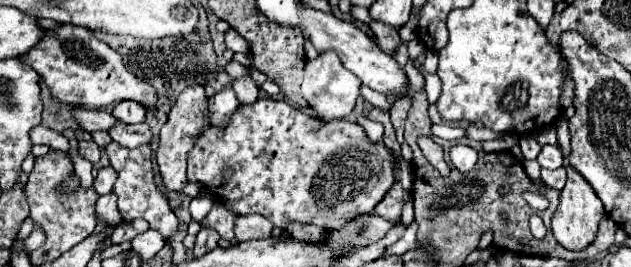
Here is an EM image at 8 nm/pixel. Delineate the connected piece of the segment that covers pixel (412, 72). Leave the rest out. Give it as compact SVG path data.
M408 59L408 63L406 63L404 71L406 71L406 75L410 77L410 85L412 85L412 91L420 91L420 87L424 85L424 77L420 75L420 71L414 67L414 63L412 63L410 59Z

